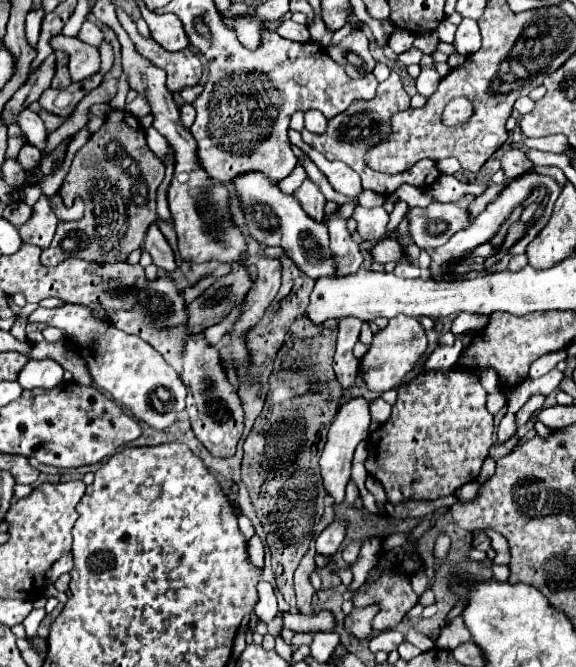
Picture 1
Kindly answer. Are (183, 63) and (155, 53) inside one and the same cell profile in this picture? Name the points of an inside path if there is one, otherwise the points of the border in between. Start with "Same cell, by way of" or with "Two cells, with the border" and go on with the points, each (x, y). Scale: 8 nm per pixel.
Same cell, by way of (169, 59)

